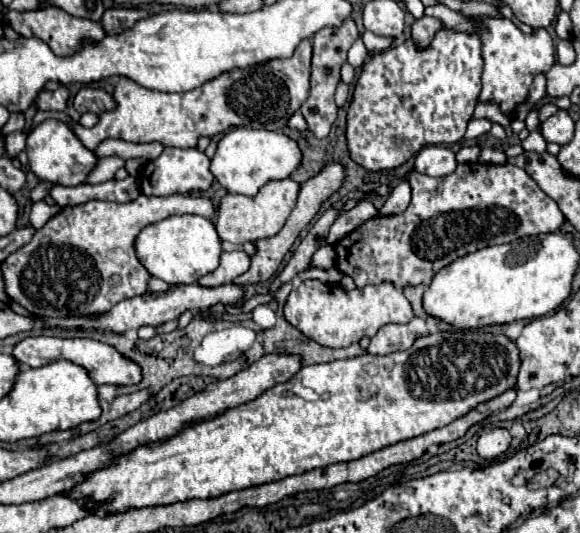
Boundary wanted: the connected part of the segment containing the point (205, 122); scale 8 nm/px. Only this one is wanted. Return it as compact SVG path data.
M304 39L290 59L274 59L268 63L252 65L250 69L232 69L208 83L184 91L184 93L162 93L146 89L128 77L120 77L112 97L116 99L116 109L100 115L96 127L87 129L79 122L72 123L66 113L36 113L34 125L44 119L60 119L70 123L76 137L86 149L96 149L104 139L122 139L132 143L158 141L164 147L196 147L198 137L214 137L228 131L230 127L252 127L280 131L286 127L288 119L300 109L308 99L310 91L310 57L312 41Z

